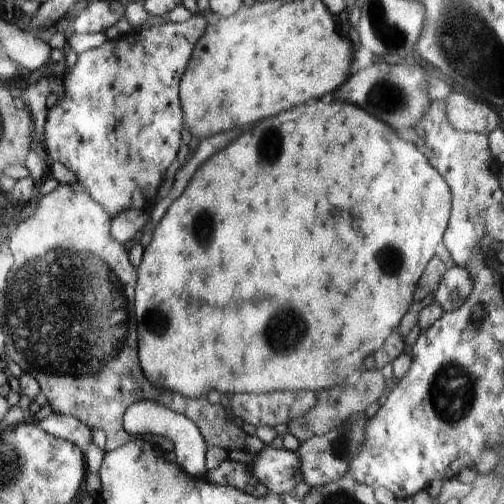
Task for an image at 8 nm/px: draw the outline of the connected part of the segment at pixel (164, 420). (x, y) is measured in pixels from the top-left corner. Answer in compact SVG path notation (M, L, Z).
M142 400L130 405L124 415L125 430L132 430L138 437L162 437L169 439L173 445L170 450L177 466L189 476L203 478L207 472L205 455L207 443L200 435L198 428L182 414L173 412L155 401Z

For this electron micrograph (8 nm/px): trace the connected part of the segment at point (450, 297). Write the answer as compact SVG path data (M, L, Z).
M452 266L445 271L440 280L435 300L443 311L457 310L466 301L473 290L473 275L462 266Z

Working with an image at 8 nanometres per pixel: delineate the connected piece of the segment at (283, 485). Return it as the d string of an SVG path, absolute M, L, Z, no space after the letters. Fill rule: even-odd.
M265 445L248 466L256 481L278 495L290 494L303 480L299 459L294 451L274 450L272 446Z

